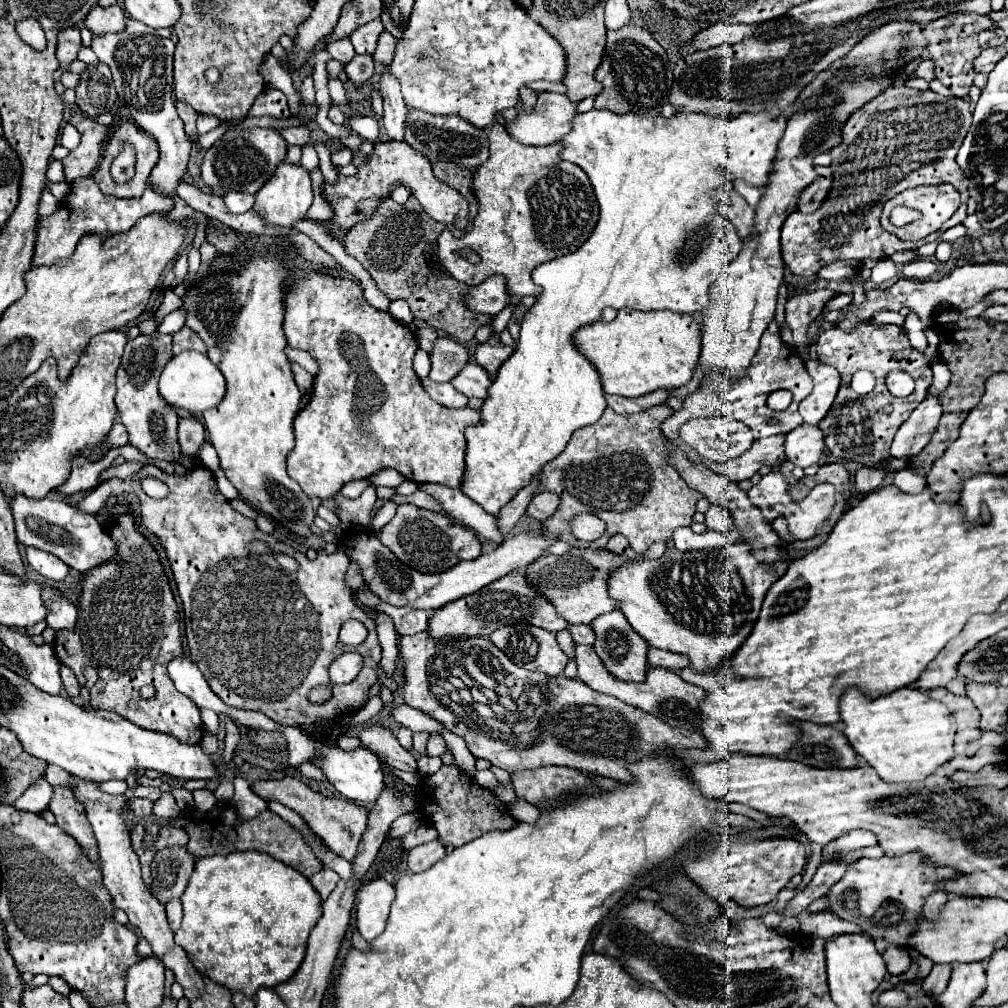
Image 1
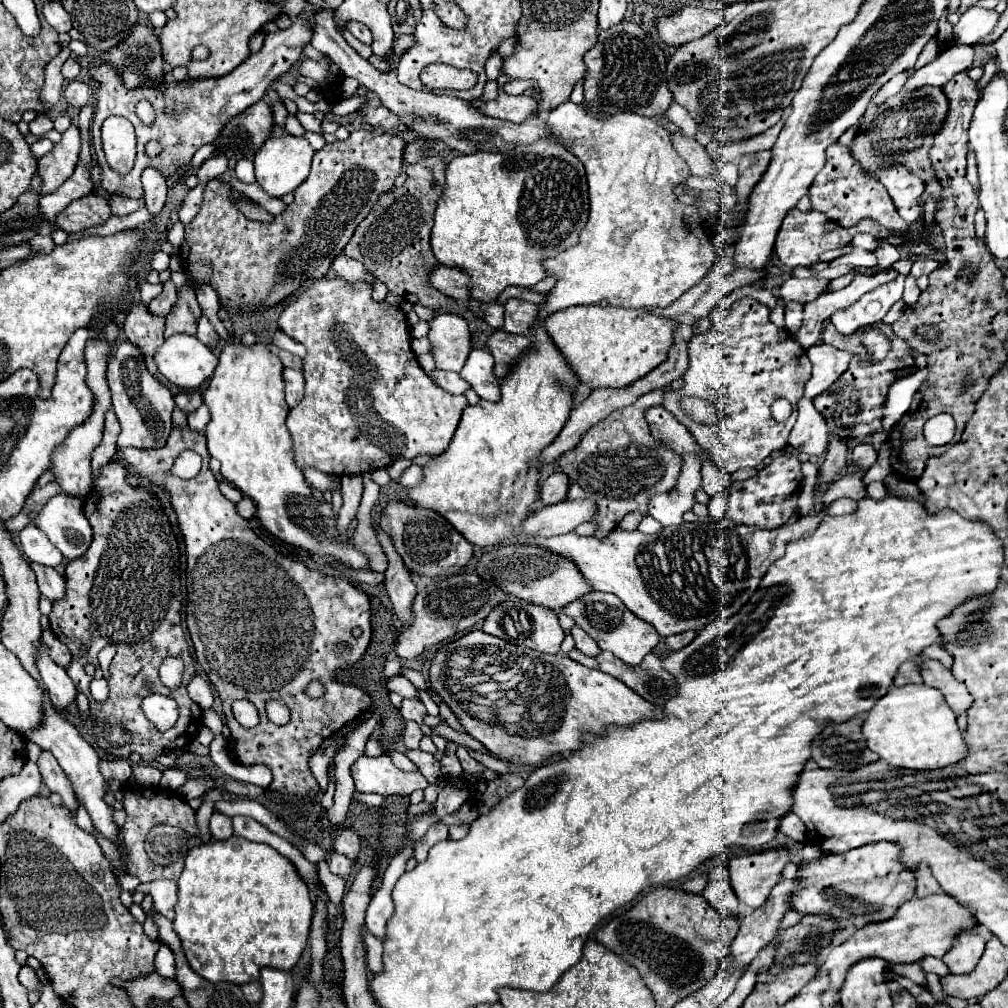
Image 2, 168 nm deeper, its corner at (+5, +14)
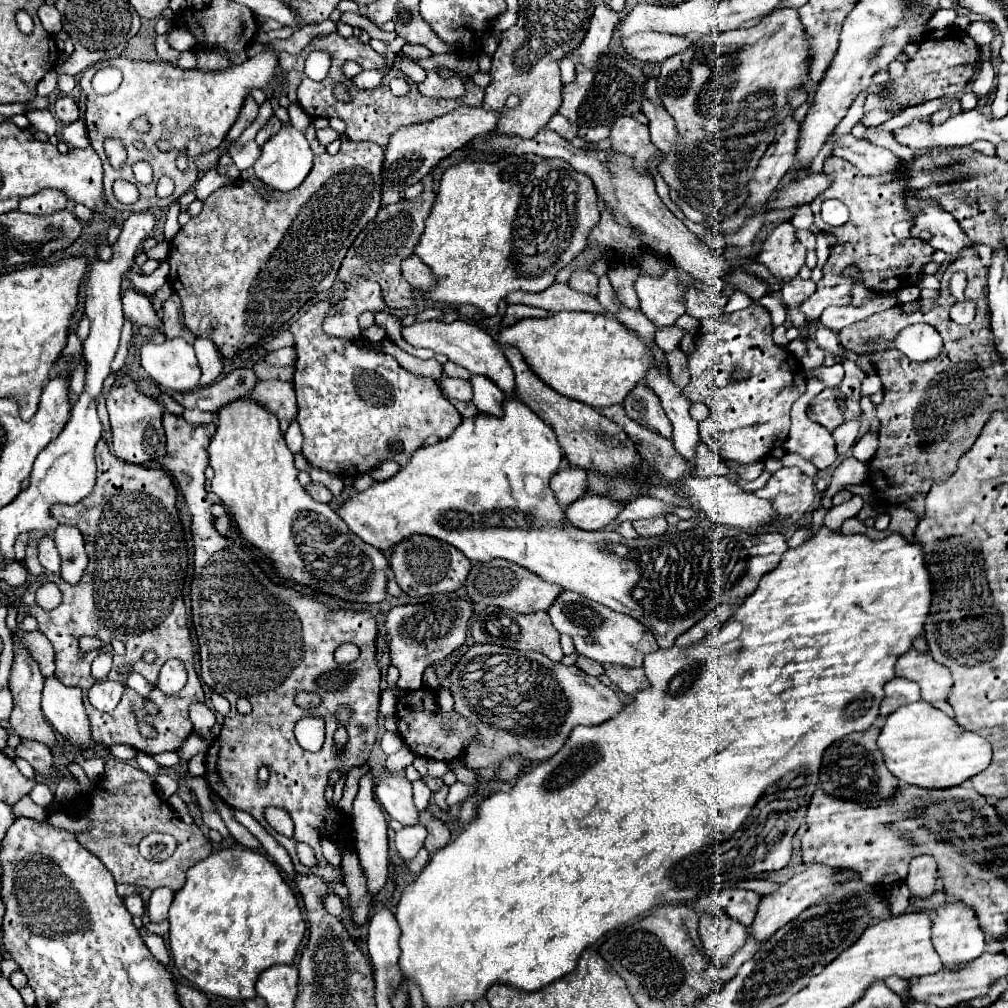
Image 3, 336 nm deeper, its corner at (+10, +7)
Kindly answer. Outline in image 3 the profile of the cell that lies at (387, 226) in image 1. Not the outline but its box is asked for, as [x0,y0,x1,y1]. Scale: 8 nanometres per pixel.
[338,173,434,309]

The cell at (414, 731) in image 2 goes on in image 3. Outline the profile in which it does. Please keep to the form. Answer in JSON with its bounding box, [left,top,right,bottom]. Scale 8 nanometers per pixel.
[386,745,416,773]

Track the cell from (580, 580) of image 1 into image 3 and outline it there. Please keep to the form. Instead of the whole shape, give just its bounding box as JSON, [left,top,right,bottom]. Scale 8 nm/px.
[466,559,564,613]

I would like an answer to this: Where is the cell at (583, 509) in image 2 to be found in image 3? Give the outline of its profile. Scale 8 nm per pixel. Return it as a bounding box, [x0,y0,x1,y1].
[564,495,622,531]

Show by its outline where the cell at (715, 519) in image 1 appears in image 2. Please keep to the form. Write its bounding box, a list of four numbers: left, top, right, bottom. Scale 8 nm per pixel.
[701,460,731,498]

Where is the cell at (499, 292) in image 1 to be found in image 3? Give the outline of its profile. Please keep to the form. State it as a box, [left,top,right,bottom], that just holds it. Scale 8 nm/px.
[402,255,438,293]

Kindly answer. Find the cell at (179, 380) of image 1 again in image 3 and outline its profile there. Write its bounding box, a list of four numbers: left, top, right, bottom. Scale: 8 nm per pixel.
[140,339,200,391]

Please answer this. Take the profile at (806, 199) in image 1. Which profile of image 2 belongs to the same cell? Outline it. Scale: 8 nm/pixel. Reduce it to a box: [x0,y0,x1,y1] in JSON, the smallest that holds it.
[809,144,909,248]

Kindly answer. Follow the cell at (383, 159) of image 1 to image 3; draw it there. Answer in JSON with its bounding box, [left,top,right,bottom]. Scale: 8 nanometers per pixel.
[168,139,384,357]

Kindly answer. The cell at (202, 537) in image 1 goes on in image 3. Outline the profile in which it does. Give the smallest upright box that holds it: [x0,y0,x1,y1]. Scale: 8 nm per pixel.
[158,413,382,883]

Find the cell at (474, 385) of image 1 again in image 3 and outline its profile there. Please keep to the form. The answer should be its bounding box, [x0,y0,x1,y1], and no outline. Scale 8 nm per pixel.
[468,375,504,417]

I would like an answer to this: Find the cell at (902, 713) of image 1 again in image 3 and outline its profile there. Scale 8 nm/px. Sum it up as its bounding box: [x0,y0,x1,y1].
[878,701,992,789]

